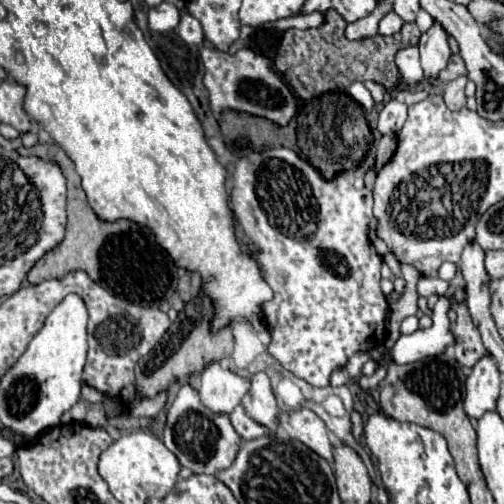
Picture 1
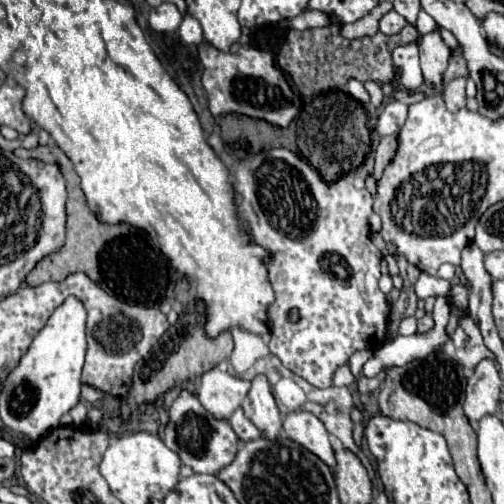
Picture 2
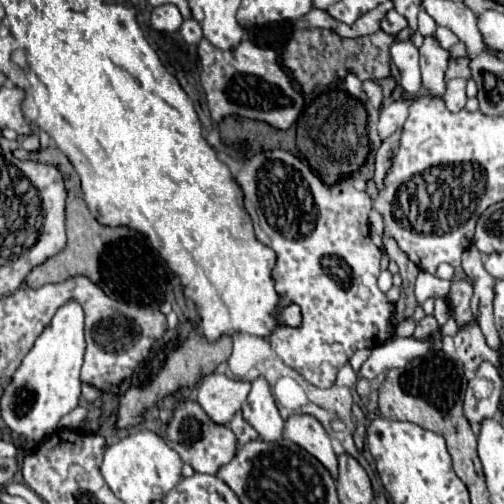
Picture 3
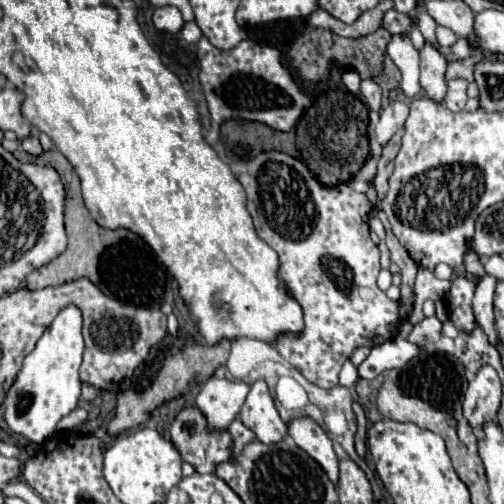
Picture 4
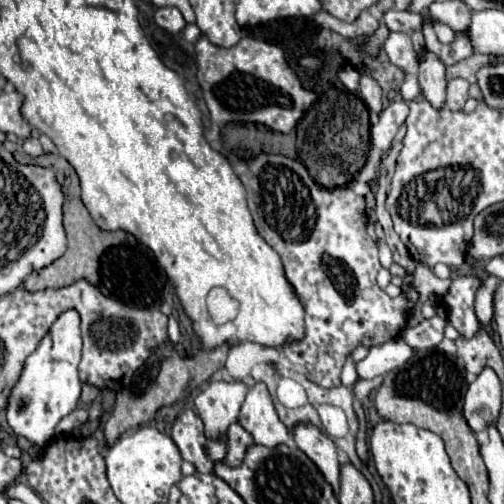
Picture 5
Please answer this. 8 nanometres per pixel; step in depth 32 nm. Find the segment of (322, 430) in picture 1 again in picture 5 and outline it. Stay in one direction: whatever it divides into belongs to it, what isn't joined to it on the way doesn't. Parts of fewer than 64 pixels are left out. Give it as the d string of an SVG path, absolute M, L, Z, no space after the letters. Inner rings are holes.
M298 424L292 430L296 446L316 464L326 482L332 486L334 494L340 492L340 464L332 438L310 424Z

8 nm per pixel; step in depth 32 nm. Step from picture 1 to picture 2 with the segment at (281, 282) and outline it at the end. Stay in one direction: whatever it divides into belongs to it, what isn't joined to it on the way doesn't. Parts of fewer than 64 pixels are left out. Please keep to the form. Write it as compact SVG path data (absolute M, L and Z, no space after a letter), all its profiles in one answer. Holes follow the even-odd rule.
M274 148L260 152L240 162L234 176L236 206L246 230L252 238L272 252L268 262L268 274L276 292L276 302L270 308L272 340L270 350L286 368L302 376L316 388L332 386L334 372L348 364L348 358L356 350L376 350L388 338L390 304L386 294L378 288L380 278L380 250L370 240L368 218L372 214L370 192L356 190L352 176L342 176L332 184L326 184L320 174L302 158L286 148ZM290 308L298 308L300 320L290 324L286 314Z

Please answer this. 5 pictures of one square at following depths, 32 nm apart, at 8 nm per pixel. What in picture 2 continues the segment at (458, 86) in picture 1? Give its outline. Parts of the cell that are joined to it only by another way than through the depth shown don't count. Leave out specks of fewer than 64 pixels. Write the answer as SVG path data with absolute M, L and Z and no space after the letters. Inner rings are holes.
M456 78L456 80L450 80L444 88L444 102L446 108L450 112L458 112L460 108L466 106L466 94L464 94L464 88L466 88L466 78Z

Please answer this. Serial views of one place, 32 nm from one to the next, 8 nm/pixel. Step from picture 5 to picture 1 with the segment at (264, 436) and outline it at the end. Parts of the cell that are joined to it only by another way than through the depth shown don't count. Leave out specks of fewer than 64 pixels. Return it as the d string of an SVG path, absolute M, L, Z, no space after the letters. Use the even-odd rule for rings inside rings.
M264 372L254 374L252 378L252 386L248 390L248 394L242 400L242 406L246 410L246 414L268 428L270 436L276 434L276 428L280 424L278 420L278 406L276 406L276 398L270 386L270 380Z

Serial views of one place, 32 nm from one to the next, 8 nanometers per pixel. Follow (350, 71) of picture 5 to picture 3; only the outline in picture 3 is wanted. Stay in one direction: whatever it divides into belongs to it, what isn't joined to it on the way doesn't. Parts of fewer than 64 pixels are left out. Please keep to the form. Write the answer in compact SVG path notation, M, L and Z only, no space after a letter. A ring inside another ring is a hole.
M346 74L344 78L344 84L348 88L348 92L352 92L352 96L364 100L364 92L362 92L362 82L356 78L356 74Z

